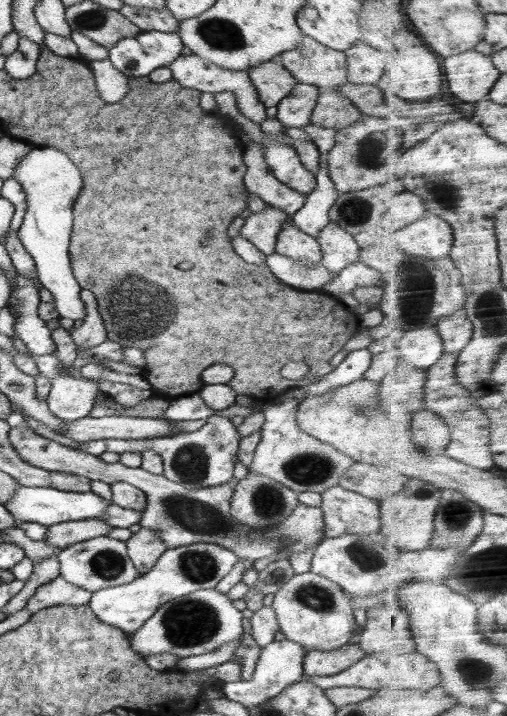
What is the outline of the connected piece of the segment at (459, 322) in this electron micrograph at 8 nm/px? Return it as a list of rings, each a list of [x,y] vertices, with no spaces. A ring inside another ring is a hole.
[[[464,308],[453,315],[441,318],[437,325],[445,340],[445,351],[448,354],[460,356],[463,348],[472,342],[474,323]]]

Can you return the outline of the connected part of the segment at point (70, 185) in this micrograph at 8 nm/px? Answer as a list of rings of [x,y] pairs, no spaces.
[[[36,147],[20,160],[12,178],[20,182],[26,193],[25,215],[16,231],[22,246],[34,259],[38,280],[54,296],[59,316],[82,322],[86,316],[85,304],[80,300],[83,289],[75,279],[69,257],[70,236],[73,229],[73,204],[82,191],[80,170],[56,148]]]

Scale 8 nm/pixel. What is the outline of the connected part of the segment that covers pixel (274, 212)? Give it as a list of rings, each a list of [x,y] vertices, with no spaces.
[[[267,205],[262,212],[254,212],[245,219],[239,236],[256,246],[260,253],[270,256],[275,254],[278,234],[280,229],[290,221],[290,216],[284,210]]]

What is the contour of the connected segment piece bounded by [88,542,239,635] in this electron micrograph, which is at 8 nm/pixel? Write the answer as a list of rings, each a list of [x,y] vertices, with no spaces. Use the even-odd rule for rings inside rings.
[[[199,542],[169,548],[148,572],[136,577],[131,584],[102,588],[92,593],[88,607],[100,622],[132,635],[158,611],[162,604],[188,596],[192,592],[215,589],[238,561],[235,552],[219,544]]]

